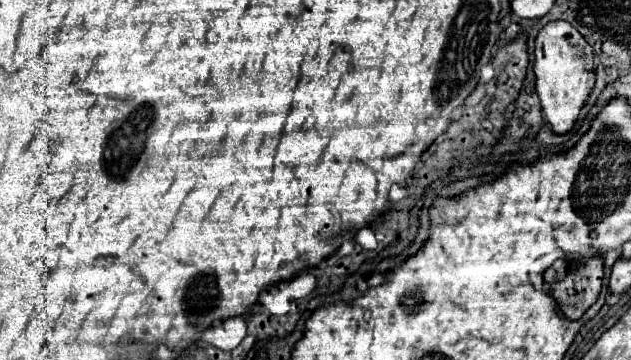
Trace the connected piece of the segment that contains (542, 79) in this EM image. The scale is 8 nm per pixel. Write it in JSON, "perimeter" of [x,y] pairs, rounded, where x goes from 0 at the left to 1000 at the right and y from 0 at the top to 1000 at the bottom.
{"perimeter":[[[899,56],[867,61],[848,106],[848,217],[861,317],[883,372],[905,361],[943,233],[940,139],[930,111]]]}

